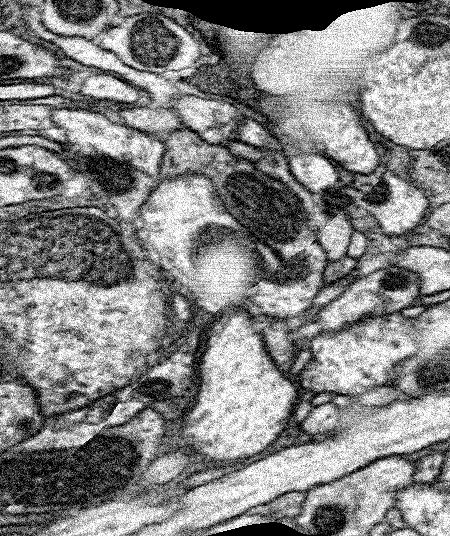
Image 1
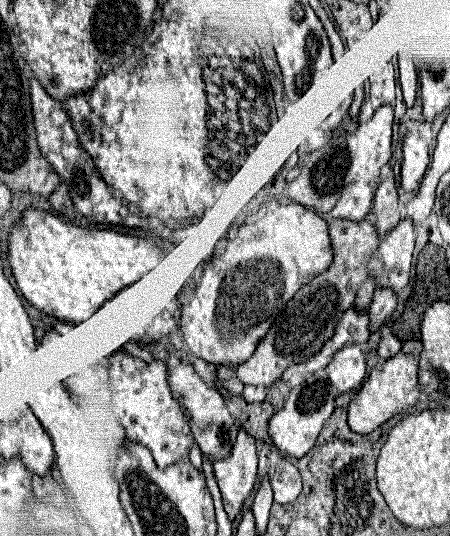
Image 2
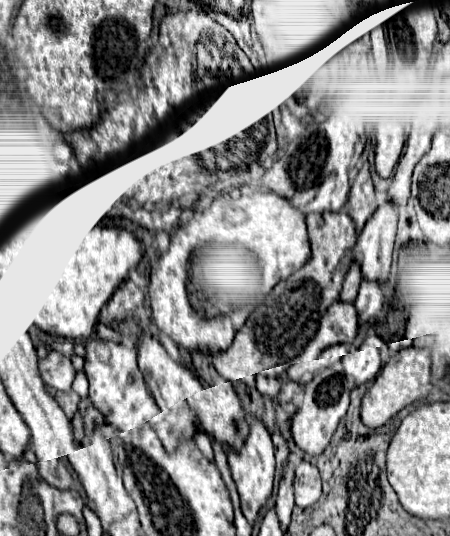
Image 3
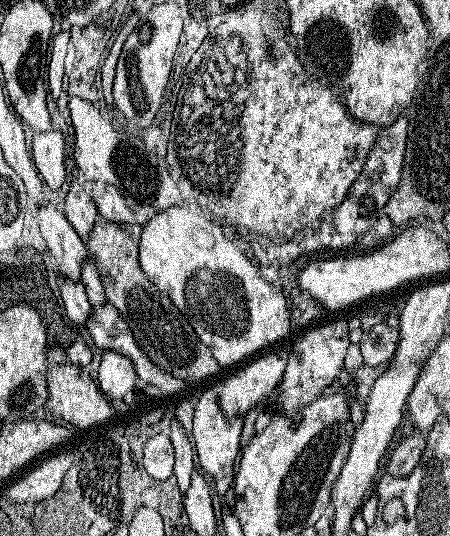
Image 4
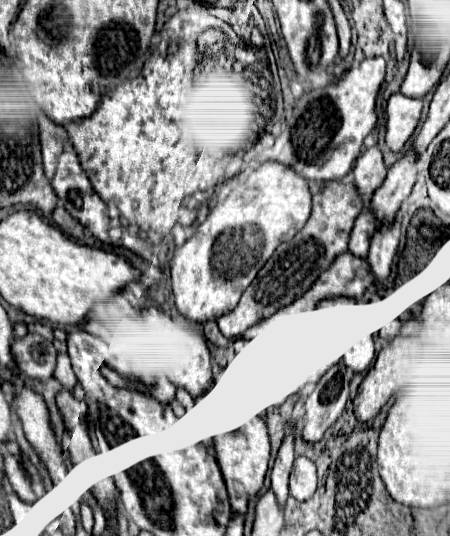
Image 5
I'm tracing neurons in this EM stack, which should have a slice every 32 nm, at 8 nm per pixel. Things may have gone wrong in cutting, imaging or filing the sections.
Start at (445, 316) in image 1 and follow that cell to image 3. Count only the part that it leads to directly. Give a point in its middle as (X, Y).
(184, 505)

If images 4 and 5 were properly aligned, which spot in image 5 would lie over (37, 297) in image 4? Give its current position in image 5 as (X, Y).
(419, 258)

